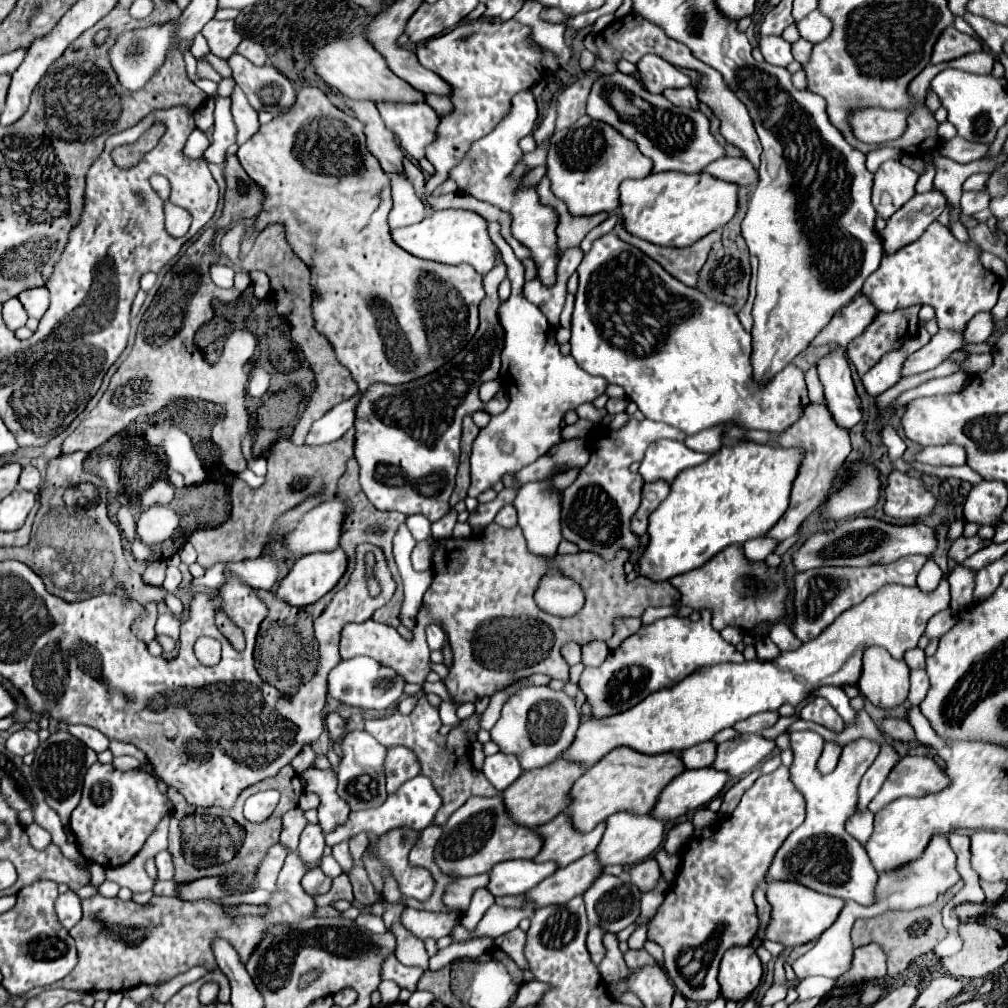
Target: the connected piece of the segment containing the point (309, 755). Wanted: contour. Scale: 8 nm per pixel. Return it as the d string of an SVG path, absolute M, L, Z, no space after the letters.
M305 746L303 752L293 758L291 766L293 766L293 770L295 770L297 774L301 774L301 772L305 772L307 768L313 766L313 760L315 760L315 752L311 750L311 746Z

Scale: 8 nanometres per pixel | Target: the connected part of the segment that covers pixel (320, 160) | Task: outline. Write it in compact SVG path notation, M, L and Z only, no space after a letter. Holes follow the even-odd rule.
M301 88L295 106L261 126L251 140L239 146L237 158L245 172L251 172L251 178L267 192L263 214L257 216L257 228L265 228L271 222L285 224L289 244L311 270L317 330L329 338L337 360L349 368L359 386L397 386L427 376L449 362L473 338L479 324L477 306L485 296L483 276L469 264L445 266L415 258L393 242L387 224L391 210L389 180L367 150L363 124L335 108L323 90ZM343 166L353 166L353 170L343 174ZM419 292L425 292L425 298ZM451 292L459 292L459 298L453 298Z

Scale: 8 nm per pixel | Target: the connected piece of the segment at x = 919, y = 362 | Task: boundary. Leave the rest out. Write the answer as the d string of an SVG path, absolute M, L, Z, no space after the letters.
M939 330L931 342L927 346L923 346L921 350L913 352L907 362L905 362L905 370L903 376L911 376L911 374L919 374L925 370L931 370L935 366L939 366L951 352L955 350L966 350L970 353L988 353L991 354L993 346L983 343L966 344L965 340L961 340L963 332L949 332L949 330Z

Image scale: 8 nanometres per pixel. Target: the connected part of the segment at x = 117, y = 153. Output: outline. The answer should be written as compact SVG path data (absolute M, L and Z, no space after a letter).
M155 124L145 136L141 136L135 144L131 144L131 146L119 146L119 148L115 148L113 150L113 160L115 160L115 164L119 166L119 168L133 168L133 166L137 166L139 164L139 160L147 154L147 152L151 152L153 148L155 148L155 144L157 144L157 140L161 138L161 134L165 132L165 128L161 126L161 124Z

